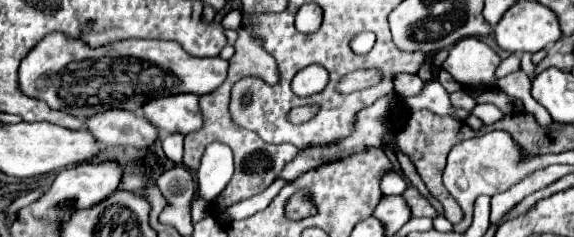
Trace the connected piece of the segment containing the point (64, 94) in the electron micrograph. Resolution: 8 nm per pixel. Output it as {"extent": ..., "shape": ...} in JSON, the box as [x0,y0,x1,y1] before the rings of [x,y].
{"extent":[19,32,227,118],"shape":[[[51,32],[21,60],[19,86],[27,96],[39,98],[55,110],[87,118],[109,108],[139,110],[153,98],[179,92],[203,96],[219,88],[225,76],[227,60],[191,56],[177,42],[129,38],[91,48],[83,40]]]}

